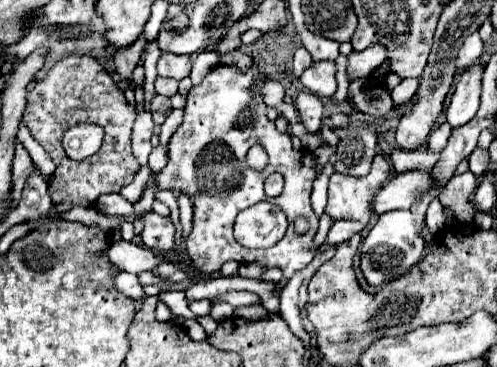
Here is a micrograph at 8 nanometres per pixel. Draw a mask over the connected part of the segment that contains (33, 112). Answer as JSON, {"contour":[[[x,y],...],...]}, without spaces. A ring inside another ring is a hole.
{"contour":[[[69,55],[69,57],[53,63],[53,67],[47,71],[47,75],[35,85],[35,89],[27,97],[25,123],[27,123],[33,139],[37,143],[41,143],[41,147],[47,151],[47,155],[53,159],[53,163],[57,167],[49,179],[49,197],[57,211],[69,211],[75,205],[85,205],[85,207],[95,205],[99,195],[119,193],[121,187],[131,183],[135,173],[139,171],[139,165],[131,153],[131,129],[135,123],[135,107],[127,103],[123,91],[117,89],[113,77],[101,67],[101,63],[89,55]],[[77,123],[95,123],[105,129],[105,141],[103,141],[99,153],[95,153],[83,161],[69,159],[61,145],[65,131]]]}

